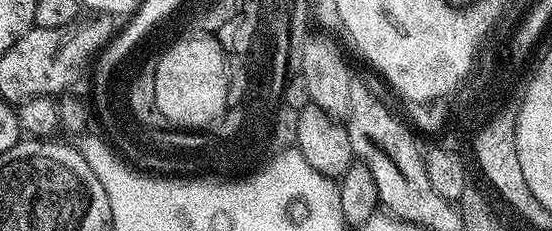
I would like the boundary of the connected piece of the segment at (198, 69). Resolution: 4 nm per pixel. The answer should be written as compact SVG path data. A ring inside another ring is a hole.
M198 33L192 39L179 39L171 48L164 50L156 67L157 107L166 122L179 129L207 129L220 118L225 105L225 57L219 39L207 33Z

